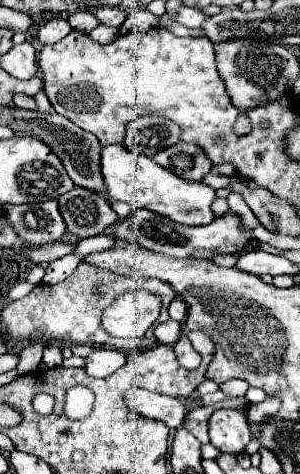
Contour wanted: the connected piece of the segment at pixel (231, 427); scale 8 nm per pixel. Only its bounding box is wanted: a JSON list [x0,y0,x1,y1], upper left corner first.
[208,409,250,453]

